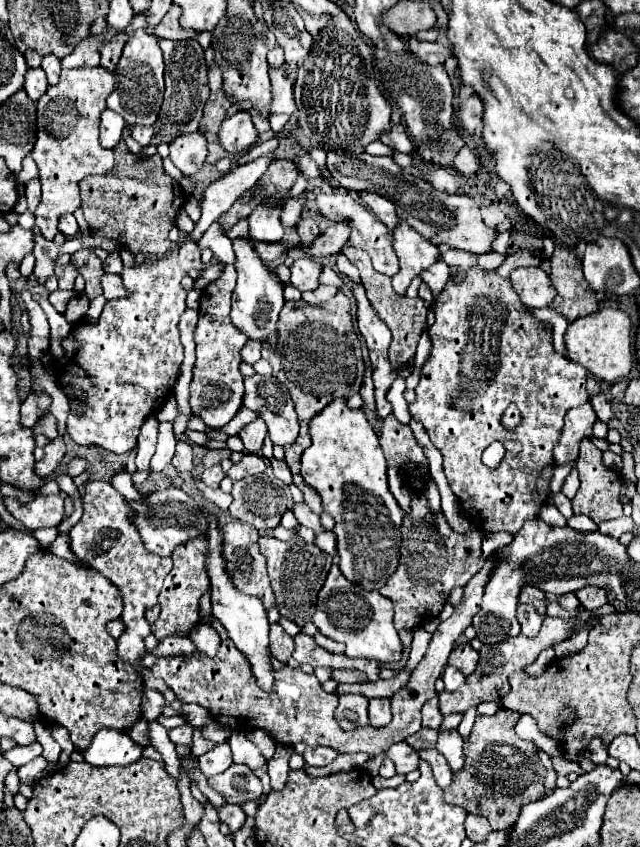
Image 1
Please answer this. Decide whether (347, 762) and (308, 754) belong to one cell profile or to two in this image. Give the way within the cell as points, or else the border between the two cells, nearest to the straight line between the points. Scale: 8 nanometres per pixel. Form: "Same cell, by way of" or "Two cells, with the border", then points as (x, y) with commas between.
Two cells, with the border (306, 766), (311, 766), (314, 768), (326, 767), (337, 758), (338, 754)

